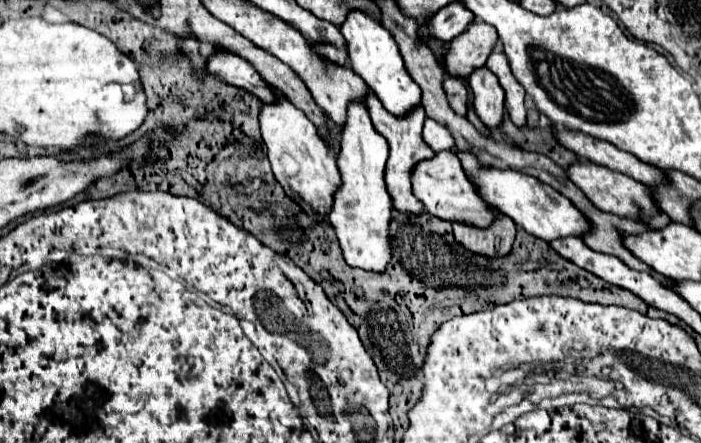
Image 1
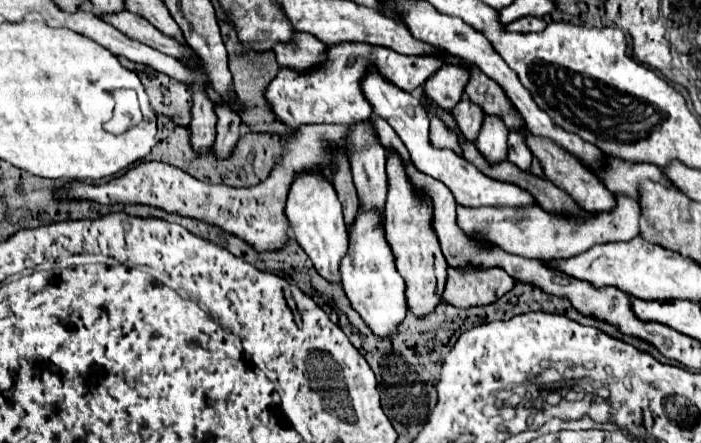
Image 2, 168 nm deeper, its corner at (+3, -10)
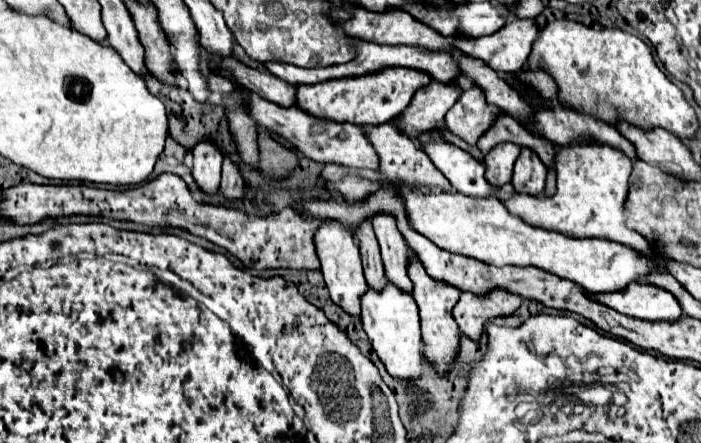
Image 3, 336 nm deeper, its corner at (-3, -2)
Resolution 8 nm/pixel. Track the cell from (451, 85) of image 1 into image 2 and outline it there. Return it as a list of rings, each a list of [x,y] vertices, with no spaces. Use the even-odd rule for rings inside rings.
[[[466,96],[452,108],[452,116],[458,124],[458,128],[462,130],[462,134],[466,136],[466,140],[476,142],[478,132],[482,128],[482,120],[484,120],[484,112],[482,108],[478,108],[476,104],[472,104],[470,100],[466,100]]]

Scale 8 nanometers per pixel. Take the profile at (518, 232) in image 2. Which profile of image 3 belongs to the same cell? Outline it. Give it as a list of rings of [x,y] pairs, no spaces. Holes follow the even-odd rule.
[[[576,142],[560,148],[560,152],[556,154],[556,164],[560,164],[560,186],[552,198],[514,194],[504,202],[506,210],[536,228],[576,238],[616,240],[620,244],[644,248],[644,252],[652,252],[644,236],[626,226],[624,206],[628,198],[632,162],[622,152],[596,142]]]

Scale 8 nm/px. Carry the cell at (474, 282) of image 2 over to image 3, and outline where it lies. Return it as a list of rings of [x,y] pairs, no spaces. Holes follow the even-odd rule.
[[[494,288],[492,292],[484,294],[462,292],[458,304],[454,306],[454,320],[466,336],[478,340],[486,320],[512,314],[520,306],[520,302],[520,296],[504,288]]]

